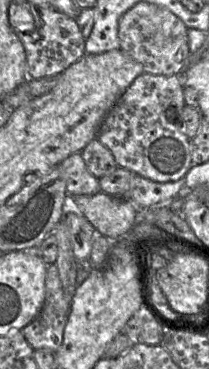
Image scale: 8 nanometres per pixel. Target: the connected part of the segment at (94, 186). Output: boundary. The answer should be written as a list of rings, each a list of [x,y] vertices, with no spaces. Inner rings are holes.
[[[81,153],[65,158],[58,168],[71,195],[93,195],[101,192],[99,178],[90,173]]]

